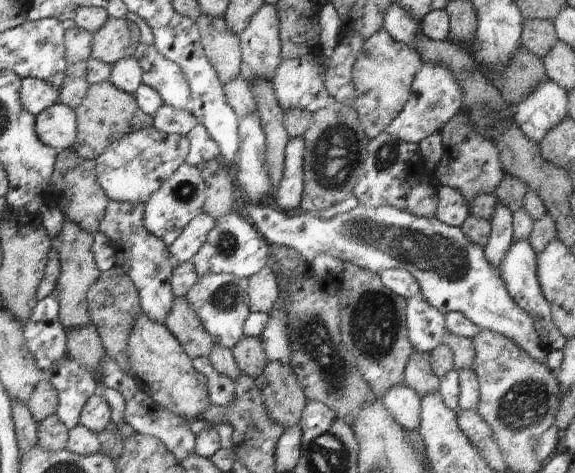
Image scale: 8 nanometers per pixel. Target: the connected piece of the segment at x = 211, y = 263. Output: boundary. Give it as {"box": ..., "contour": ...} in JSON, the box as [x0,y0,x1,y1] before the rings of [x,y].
{"box":[191,210,270,279],"contour":[[[236,210],[216,221],[216,226],[208,233],[206,242],[191,258],[199,277],[212,273],[230,273],[247,279],[270,264],[269,260],[270,244],[250,221],[236,214]]]}

